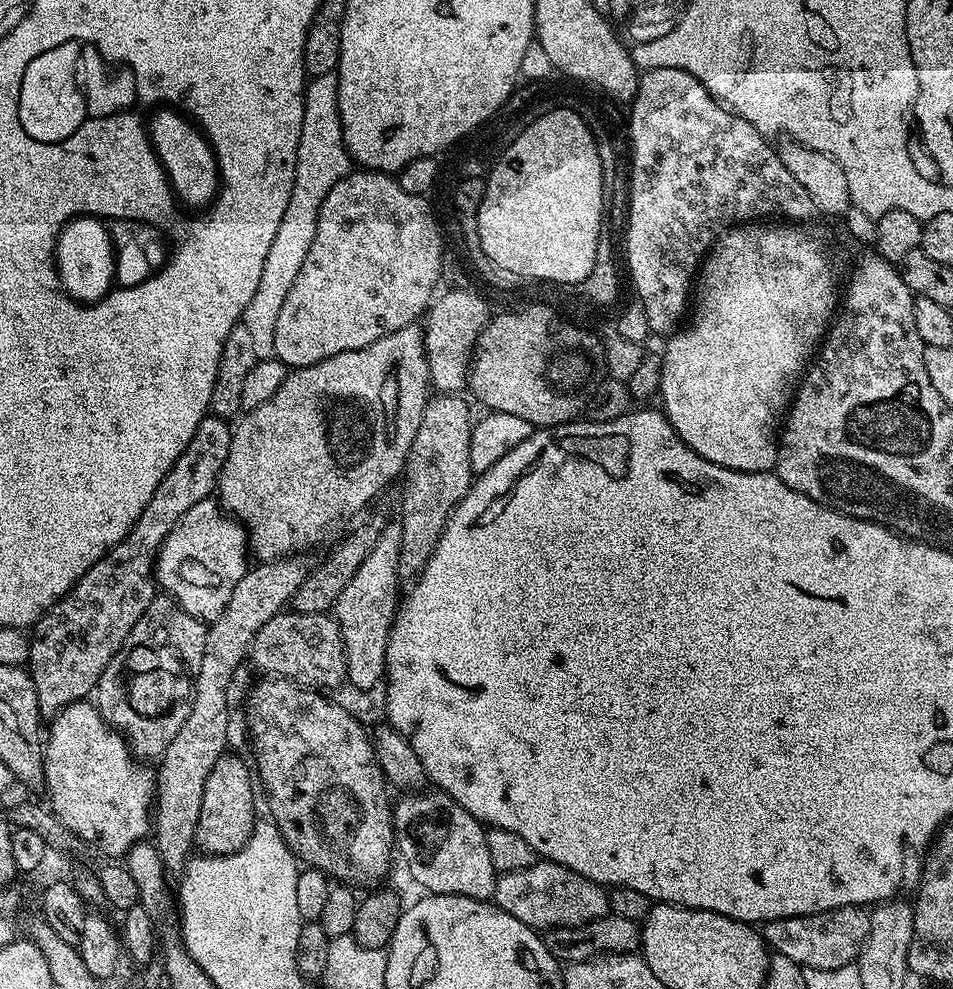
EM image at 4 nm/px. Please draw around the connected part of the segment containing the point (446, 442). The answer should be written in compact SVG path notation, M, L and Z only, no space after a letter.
M436 394L424 407L424 417L420 423L418 434L414 434L414 442L408 451L408 459L402 473L404 497L400 500L400 517L398 523L402 530L402 546L398 554L398 574L401 581L412 582L426 566L430 554L438 546L444 528L452 517L452 511L462 502L462 498L472 488L474 473L470 466L470 438L474 416L468 413L468 404L460 394Z

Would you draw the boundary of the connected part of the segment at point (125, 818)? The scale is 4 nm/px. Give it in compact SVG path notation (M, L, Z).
M87 699L76 700L65 706L56 716L51 717L50 724L52 729L46 732L46 747L44 750L44 782L43 787L48 788L48 800L54 815L63 822L68 829L74 834L78 834L78 838L82 838L86 842L90 842L93 849L98 853L105 852L108 858L124 858L129 850L152 831L152 814L154 811L154 797L156 794L156 778L153 769L145 766L143 763L137 762L132 754L132 749L128 746L128 741L116 731L112 725L107 724L100 713L100 709L95 703L89 702Z

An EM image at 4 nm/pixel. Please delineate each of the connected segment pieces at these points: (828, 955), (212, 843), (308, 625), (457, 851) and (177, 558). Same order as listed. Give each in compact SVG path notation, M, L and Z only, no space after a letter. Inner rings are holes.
M864 906L831 908L813 916L791 916L770 920L763 925L764 943L773 953L784 954L803 969L838 970L847 964L856 964L870 934L871 918Z
M225 754L214 762L206 790L202 790L202 814L198 818L195 847L210 856L229 856L246 846L258 819L256 796L252 793L254 772L240 756Z
M295 610L279 612L258 634L252 643L250 664L268 678L283 678L313 690L328 690L345 683L346 654L338 622L331 615L319 612L306 614Z
M431 791L401 795L404 797L394 804L394 844L408 863L409 874L428 894L491 901L498 873L494 862L490 862L485 825L462 810L462 806L458 806L458 802L451 800L445 792Z
M209 498L198 502L198 506L190 506L178 526L170 530L156 556L156 582L179 602L182 610L211 622L222 614L226 602L230 602L230 594L234 594L234 586L238 586L249 567L248 533L243 524L225 514L219 503Z

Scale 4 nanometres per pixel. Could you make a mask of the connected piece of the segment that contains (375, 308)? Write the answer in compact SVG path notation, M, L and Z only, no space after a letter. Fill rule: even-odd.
M353 170L332 187L330 194L326 194L318 210L318 230L314 234L314 242L309 252L306 253L306 259L302 261L302 270L298 270L298 278L294 278L294 286L286 293L286 298L282 301L282 310L274 322L275 359L281 360L292 370L314 366L334 354L370 346L370 342L378 342L378 338L386 334L394 334L394 330L402 330L402 326L417 323L427 313L437 291L436 283L439 285L442 280L440 260L443 258L444 250L442 228L436 225L436 216L426 201L424 196L406 194L406 190L402 190L399 179L387 172Z

